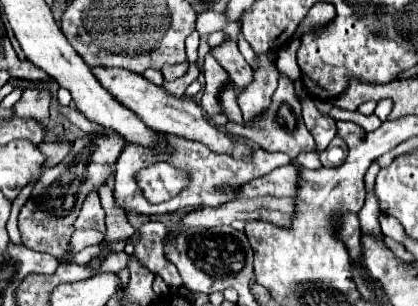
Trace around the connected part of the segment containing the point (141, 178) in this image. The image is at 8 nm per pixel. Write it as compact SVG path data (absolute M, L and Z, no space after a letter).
M154 163L138 175L138 185L146 193L146 199L154 203L168 201L186 187L186 175L178 173L170 163Z

